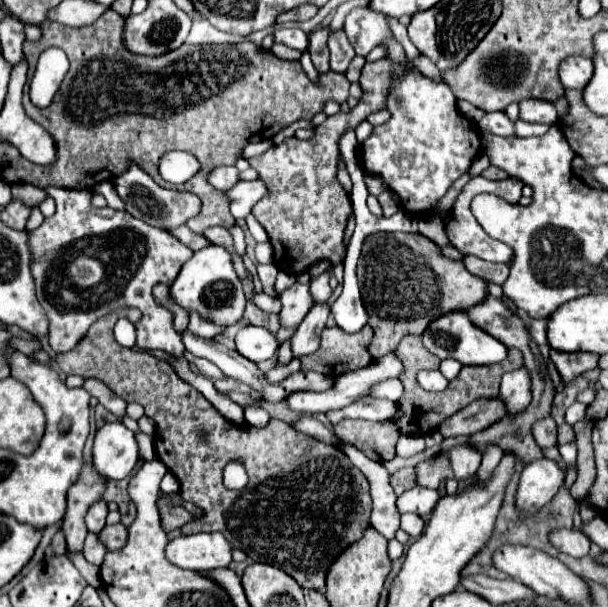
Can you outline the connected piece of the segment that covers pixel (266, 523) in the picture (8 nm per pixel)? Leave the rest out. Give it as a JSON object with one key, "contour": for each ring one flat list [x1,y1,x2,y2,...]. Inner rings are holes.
{"contour":[[118,309,118,313,108,313,106,317,102,317,102,321,96,321,76,349,60,353,56,357,60,369,66,375,80,375,84,379,96,377,126,403,134,401,144,407,146,417,156,423,154,449,158,459,180,481,180,497,204,511,204,517,196,521,196,531,220,531,232,547,242,549,252,561,282,569,304,589,322,591,326,585,326,573,334,563,334,557,338,557,342,549,358,541,364,535,364,529,368,529,370,525,372,501,364,473,356,469,340,449,312,439,280,419,270,419,268,427,264,429,232,425,212,407,210,401,202,397,202,393,184,383,168,363,148,353,138,353,134,349,122,347,112,333,114,323,120,317,128,319,128,313,124,309],[232,459,242,459,250,477,248,487,242,491,230,491,222,483,222,469]]}

